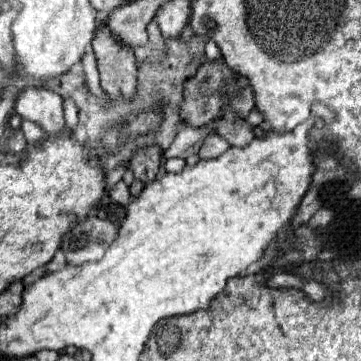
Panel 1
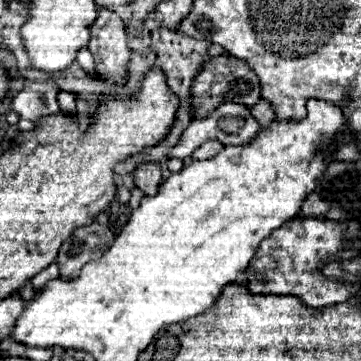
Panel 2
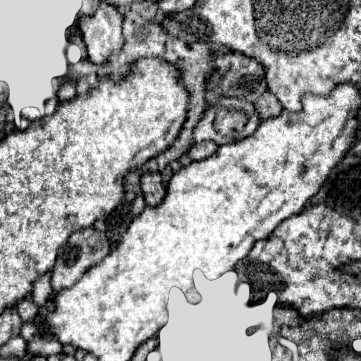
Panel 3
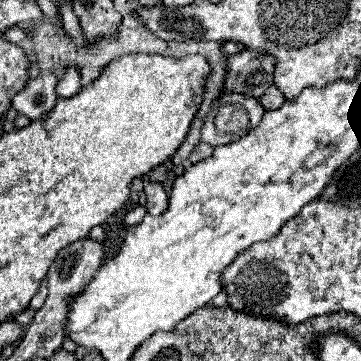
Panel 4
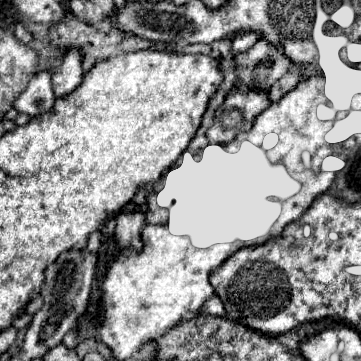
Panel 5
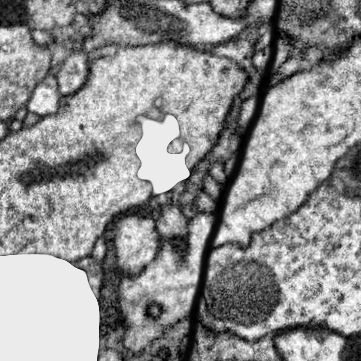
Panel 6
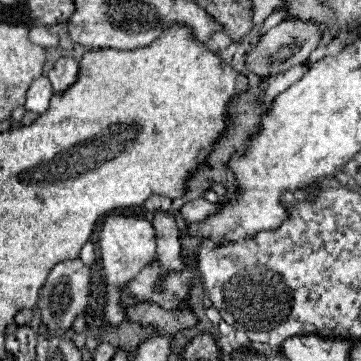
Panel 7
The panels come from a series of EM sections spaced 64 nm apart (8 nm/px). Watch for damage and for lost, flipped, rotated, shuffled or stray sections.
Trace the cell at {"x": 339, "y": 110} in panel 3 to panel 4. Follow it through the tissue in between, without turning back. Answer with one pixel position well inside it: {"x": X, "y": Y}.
{"x": 172, "y": 264}

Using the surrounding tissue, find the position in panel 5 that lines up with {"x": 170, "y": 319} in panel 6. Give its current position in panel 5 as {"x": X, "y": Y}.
{"x": 159, "y": 317}

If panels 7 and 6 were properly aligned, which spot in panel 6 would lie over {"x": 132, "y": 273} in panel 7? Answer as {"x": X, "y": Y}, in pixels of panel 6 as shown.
{"x": 141, "y": 274}

